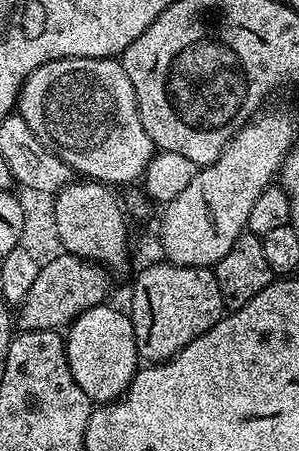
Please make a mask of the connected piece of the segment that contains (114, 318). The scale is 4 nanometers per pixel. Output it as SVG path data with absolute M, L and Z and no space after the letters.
M103 302L87 312L81 312L69 325L64 336L72 378L76 378L76 386L80 386L80 390L84 390L84 394L88 394L91 402L98 406L109 404L123 396L140 367L134 327L129 315L123 309L121 312L108 305L109 303Z

